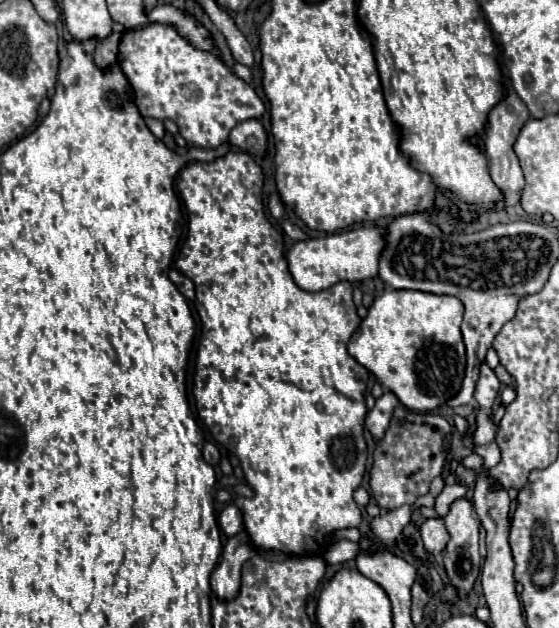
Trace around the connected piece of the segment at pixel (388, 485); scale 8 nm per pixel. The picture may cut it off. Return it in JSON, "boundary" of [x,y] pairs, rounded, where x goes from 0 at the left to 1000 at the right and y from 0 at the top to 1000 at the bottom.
{"boundary":[[[712,646],[698,669],[698,707],[676,704],[669,717],[669,745],[662,761],[665,790],[687,812],[708,812],[723,803],[741,803],[769,777],[769,768],[791,755],[801,717],[794,710],[794,694],[812,688],[812,678],[780,659],[751,659]]]}

